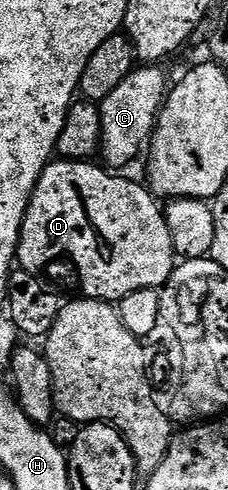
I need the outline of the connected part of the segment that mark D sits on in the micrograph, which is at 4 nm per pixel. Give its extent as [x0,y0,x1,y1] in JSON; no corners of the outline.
[16,158,178,302]

